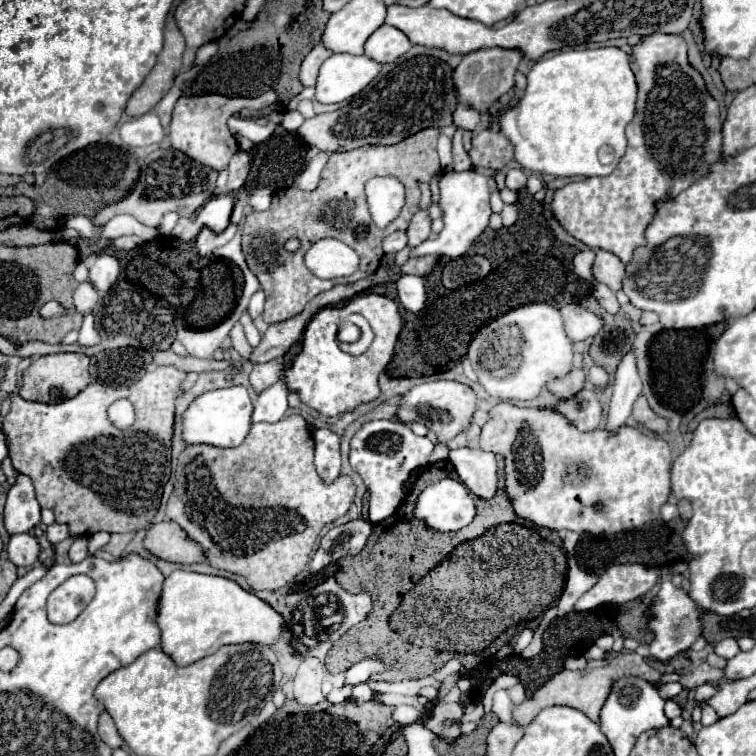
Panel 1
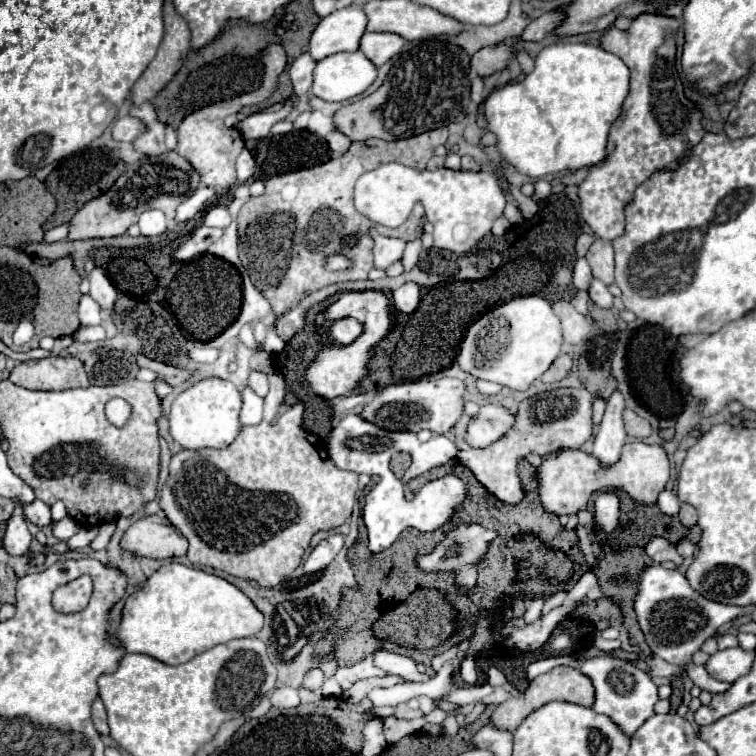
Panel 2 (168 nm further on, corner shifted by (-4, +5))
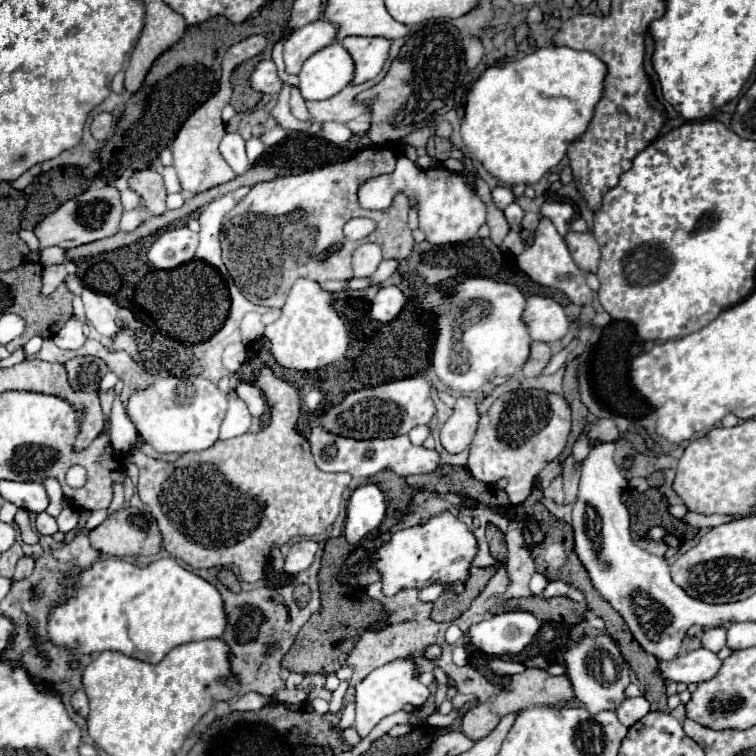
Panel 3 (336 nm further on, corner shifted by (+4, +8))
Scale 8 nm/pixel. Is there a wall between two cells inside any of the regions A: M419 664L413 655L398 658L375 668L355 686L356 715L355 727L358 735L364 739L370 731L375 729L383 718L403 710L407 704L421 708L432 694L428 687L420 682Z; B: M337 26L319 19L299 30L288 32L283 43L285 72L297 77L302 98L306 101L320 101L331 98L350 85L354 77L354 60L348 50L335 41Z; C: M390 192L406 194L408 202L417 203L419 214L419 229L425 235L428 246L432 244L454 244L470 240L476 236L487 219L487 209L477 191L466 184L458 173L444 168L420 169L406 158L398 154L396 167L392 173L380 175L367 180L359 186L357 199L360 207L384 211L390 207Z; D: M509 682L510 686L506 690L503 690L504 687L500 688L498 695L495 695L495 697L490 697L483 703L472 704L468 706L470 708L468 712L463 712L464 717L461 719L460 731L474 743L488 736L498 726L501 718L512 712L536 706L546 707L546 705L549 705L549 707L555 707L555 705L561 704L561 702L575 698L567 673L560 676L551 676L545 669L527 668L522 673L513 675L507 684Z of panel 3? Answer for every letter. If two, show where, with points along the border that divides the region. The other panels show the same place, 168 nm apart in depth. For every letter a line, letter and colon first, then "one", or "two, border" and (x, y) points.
A: one
B: two, border (335, 41), (315, 51), (302, 64), (296, 76)
C: one
D: one

